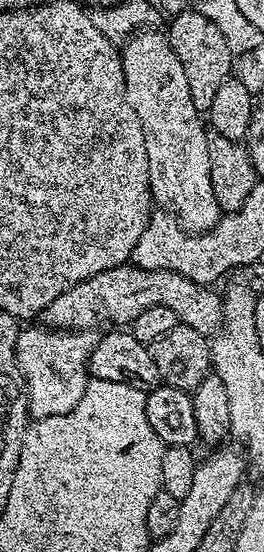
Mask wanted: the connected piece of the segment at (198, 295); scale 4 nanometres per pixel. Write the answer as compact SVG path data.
M127 263L100 271L100 275L92 275L86 281L68 287L64 295L56 295L56 299L42 309L40 321L47 329L93 330L101 321L114 321L110 323L126 327L136 315L140 315L140 311L163 305L176 311L179 322L192 327L192 331L213 335L222 323L222 298L214 291L211 286L186 279L176 271L141 269Z

